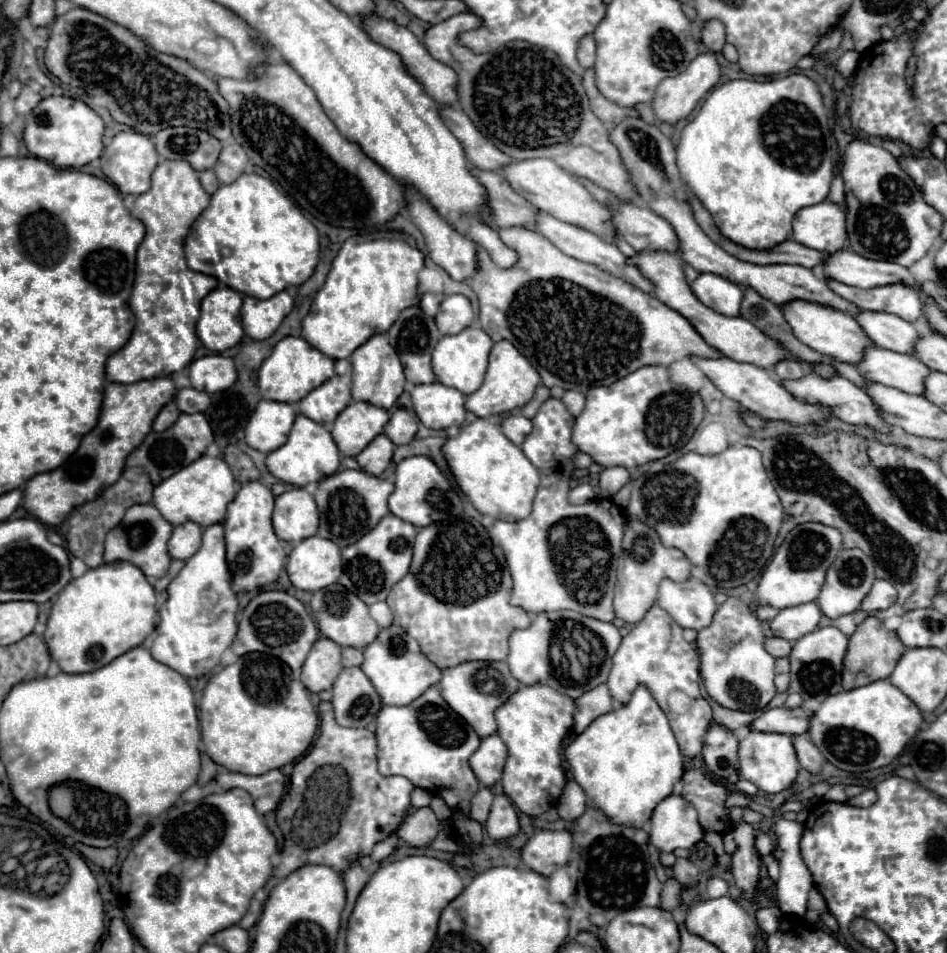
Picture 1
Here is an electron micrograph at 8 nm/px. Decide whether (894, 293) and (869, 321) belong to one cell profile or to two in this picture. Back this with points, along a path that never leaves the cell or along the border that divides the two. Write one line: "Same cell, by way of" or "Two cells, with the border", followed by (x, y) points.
Two cells, with the border (858, 309), (885, 311), (889, 314), (896, 314), (907, 322), (916, 324)

